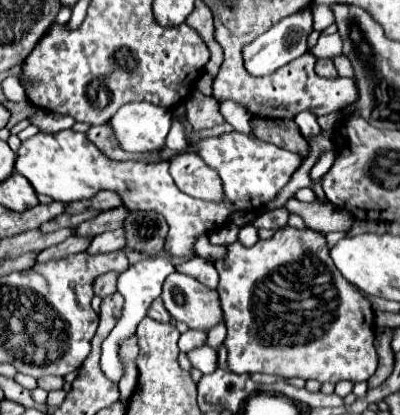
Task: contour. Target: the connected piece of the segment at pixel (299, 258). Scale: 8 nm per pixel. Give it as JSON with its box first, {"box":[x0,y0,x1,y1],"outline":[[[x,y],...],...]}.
{"box":[214,227,378,383],"outline":[[[284,227],[278,229],[274,237],[256,243],[254,247],[244,247],[242,243],[232,243],[228,245],[228,257],[214,263],[218,273],[220,273],[220,285],[218,285],[218,293],[220,293],[220,301],[222,301],[222,309],[226,315],[226,329],[228,329],[228,337],[224,341],[226,349],[228,349],[228,367],[230,371],[236,373],[270,373],[270,375],[278,375],[278,377],[302,377],[302,379],[318,379],[320,383],[324,381],[332,381],[338,383],[340,379],[350,379],[350,381],[366,381],[374,375],[376,367],[378,367],[378,355],[374,349],[374,311],[370,307],[370,303],[362,297],[362,293],[348,283],[342,273],[336,269],[332,257],[330,257],[330,247],[326,243],[326,237],[322,233],[316,231],[300,231],[294,227]]]}

